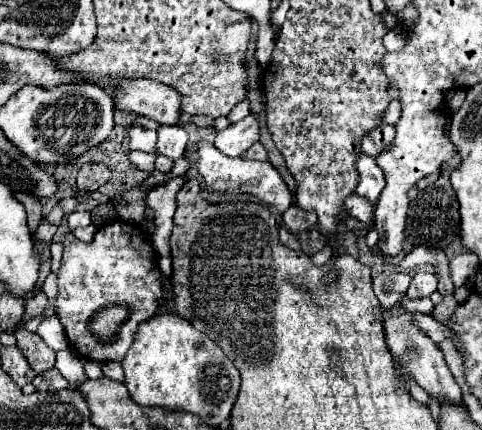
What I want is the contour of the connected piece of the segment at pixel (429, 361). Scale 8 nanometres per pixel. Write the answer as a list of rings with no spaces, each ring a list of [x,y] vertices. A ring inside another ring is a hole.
[[[394,306],[384,312],[384,330],[386,330],[386,342],[394,356],[402,356],[406,368],[412,372],[412,378],[416,384],[420,384],[432,398],[436,398],[440,404],[450,402],[454,406],[466,406],[460,386],[456,384],[450,368],[444,362],[444,354],[438,348],[436,342],[432,342],[424,332],[420,332],[416,326],[412,326],[412,314],[404,312],[400,306]]]

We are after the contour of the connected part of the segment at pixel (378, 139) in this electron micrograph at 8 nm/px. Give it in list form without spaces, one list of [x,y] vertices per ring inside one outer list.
[[[386,126],[386,140],[382,136],[382,130],[376,128],[370,134],[366,134],[362,142],[364,142],[362,152],[370,154],[374,158],[374,156],[378,156],[378,152],[384,152],[394,142],[394,126]]]

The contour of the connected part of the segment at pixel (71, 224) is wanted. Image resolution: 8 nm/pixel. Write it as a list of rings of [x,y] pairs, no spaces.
[[[76,210],[76,212],[70,212],[68,216],[66,216],[66,220],[68,220],[68,228],[70,230],[76,230],[76,228],[80,228],[80,226],[88,226],[92,220],[90,220],[90,212],[82,212],[82,210]]]

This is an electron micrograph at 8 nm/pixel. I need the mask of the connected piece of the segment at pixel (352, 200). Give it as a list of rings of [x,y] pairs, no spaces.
[[[350,196],[346,200],[346,212],[366,224],[372,224],[372,218],[374,218],[374,208],[372,204],[366,200],[366,198],[360,198],[360,196]]]

